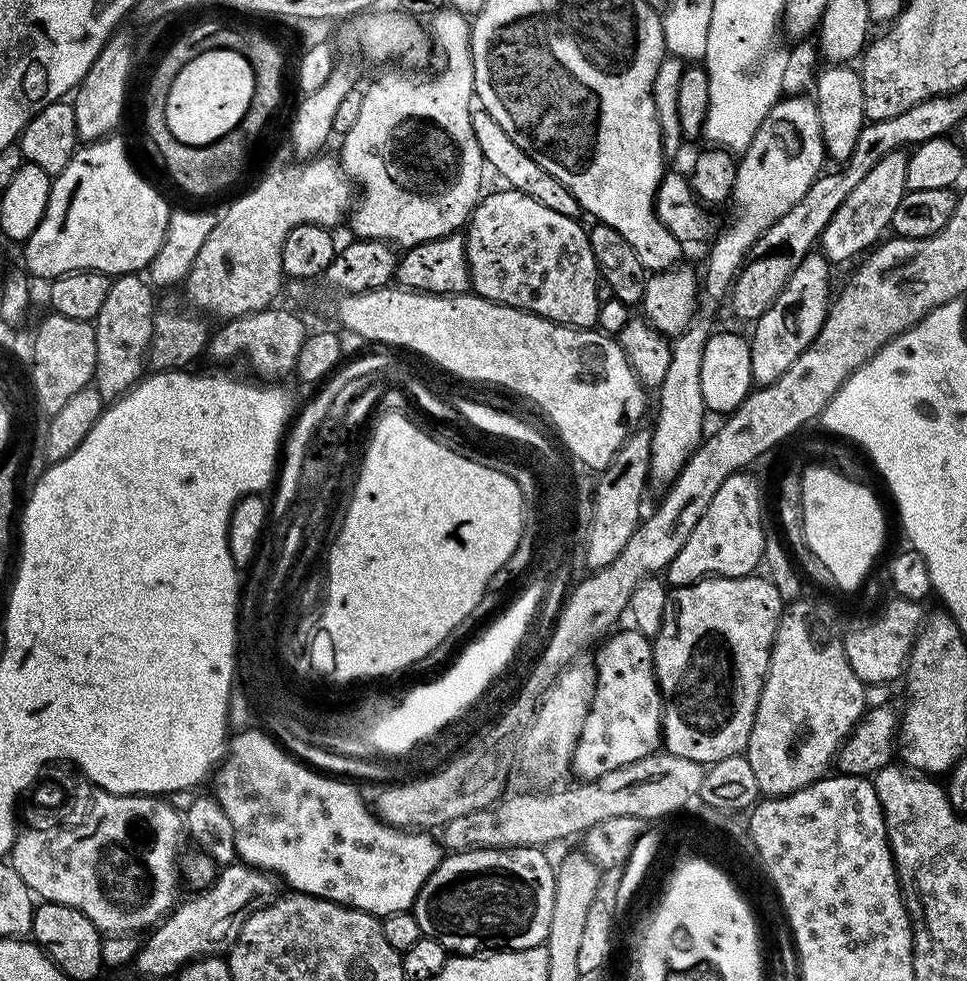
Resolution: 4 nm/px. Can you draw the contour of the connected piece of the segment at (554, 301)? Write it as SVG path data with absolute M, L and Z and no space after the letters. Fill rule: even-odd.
M509 187L503 191L481 195L468 217L464 249L468 255L471 291L483 300L521 308L523 312L532 312L544 320L553 320L555 324L591 329L598 318L600 304L596 300L598 273L594 250L590 250L588 228L580 225L581 221L575 216L558 214L542 206L542 202L530 198L530 194L522 194Z

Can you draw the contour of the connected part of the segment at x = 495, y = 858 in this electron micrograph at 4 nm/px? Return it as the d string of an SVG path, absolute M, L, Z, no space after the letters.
M537 846L535 848L468 848L464 852L453 852L451 854L445 855L441 859L440 865L433 872L428 875L426 882L418 890L416 895L416 903L412 905L411 912L415 914L418 918L418 926L420 927L421 933L423 935L434 938L438 941L441 946L448 951L449 954L455 954L458 956L475 956L477 954L487 953L489 950L507 950L510 952L517 952L518 950L526 950L527 948L539 948L541 945L547 941L548 931L550 930L550 914L554 914L554 890L556 889L556 870L553 864L553 861L548 861L548 856L543 847Z

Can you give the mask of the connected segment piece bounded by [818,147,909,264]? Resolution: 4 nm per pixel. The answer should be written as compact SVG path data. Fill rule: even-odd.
M901 147L890 150L868 172L867 176L854 187L853 192L842 202L831 220L820 234L819 253L829 263L844 262L852 256L871 249L889 229L895 207L908 191L906 184L906 166L909 153Z

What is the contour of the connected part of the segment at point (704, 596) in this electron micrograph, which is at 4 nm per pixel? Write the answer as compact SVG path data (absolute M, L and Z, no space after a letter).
M753 574L742 578L726 578L713 576L707 580L697 580L695 584L676 586L667 593L667 604L661 628L652 640L652 669L656 672L656 687L660 690L662 701L662 748L670 754L678 754L678 758L690 758L690 762L698 762L705 766L717 764L731 756L741 755L747 749L750 730L754 726L754 714L758 710L760 695L764 689L764 680L768 677L768 663L772 653L772 643L776 627L780 621L780 613L786 604L781 600L778 590L770 579L763 575Z

